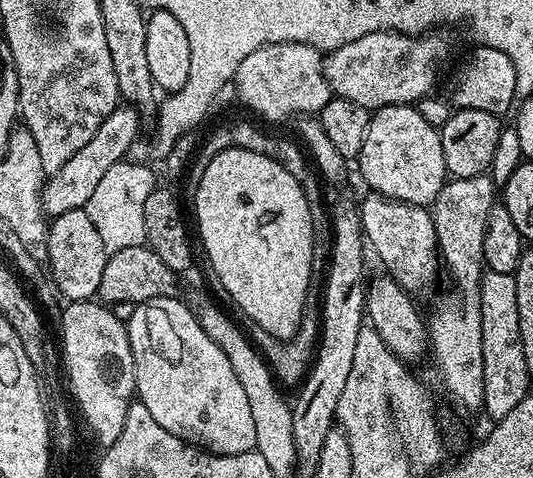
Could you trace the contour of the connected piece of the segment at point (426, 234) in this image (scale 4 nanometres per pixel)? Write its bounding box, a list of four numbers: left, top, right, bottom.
[358,193,440,290]

